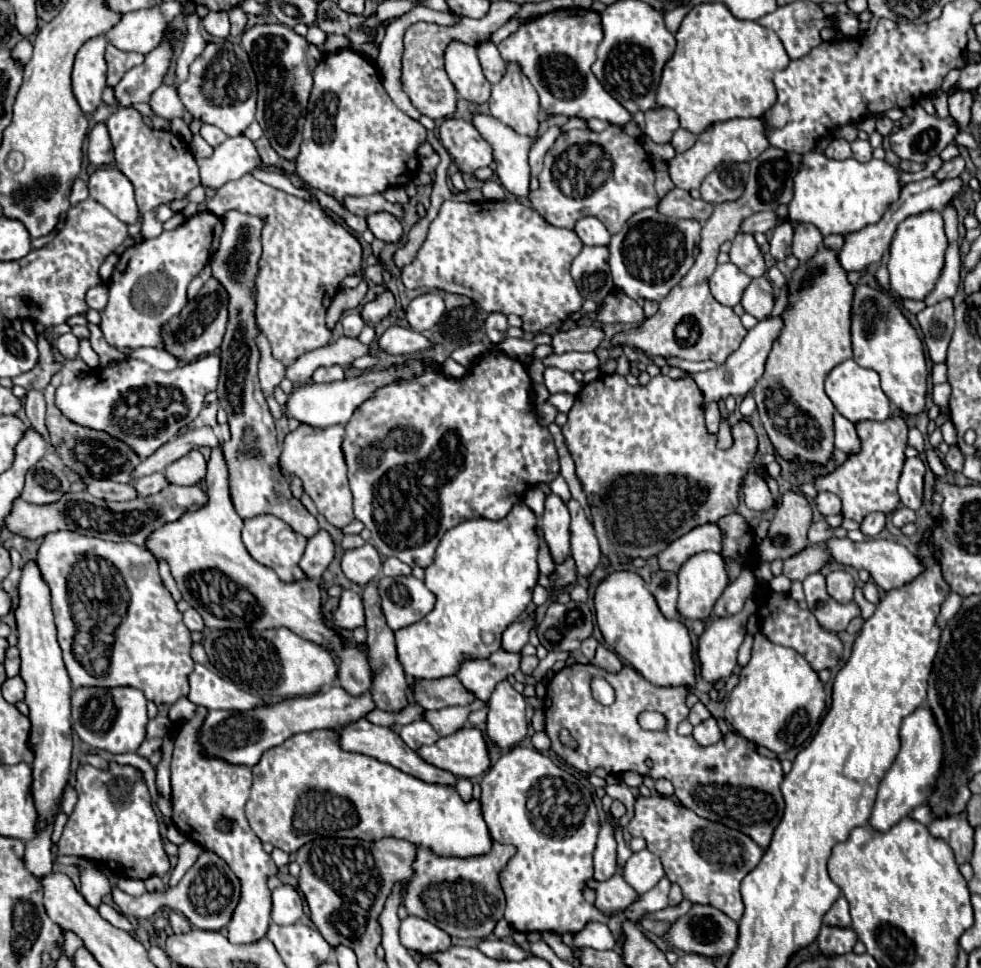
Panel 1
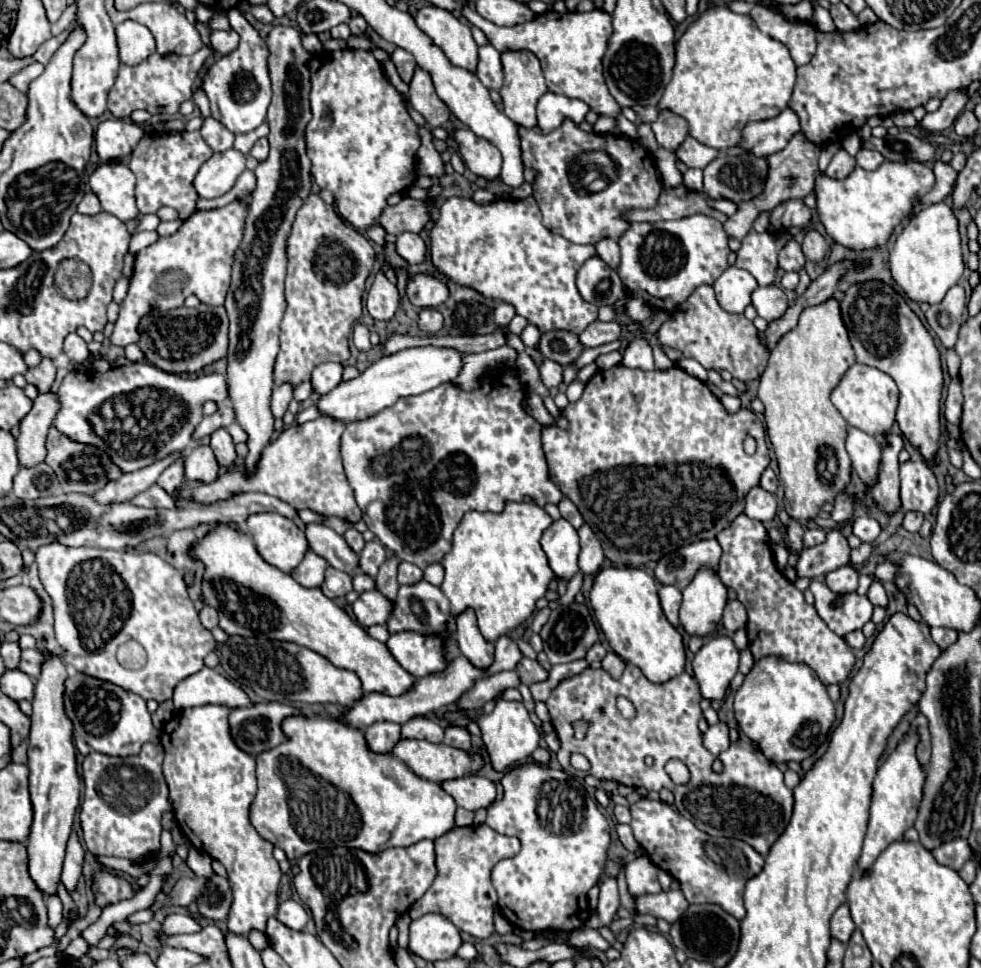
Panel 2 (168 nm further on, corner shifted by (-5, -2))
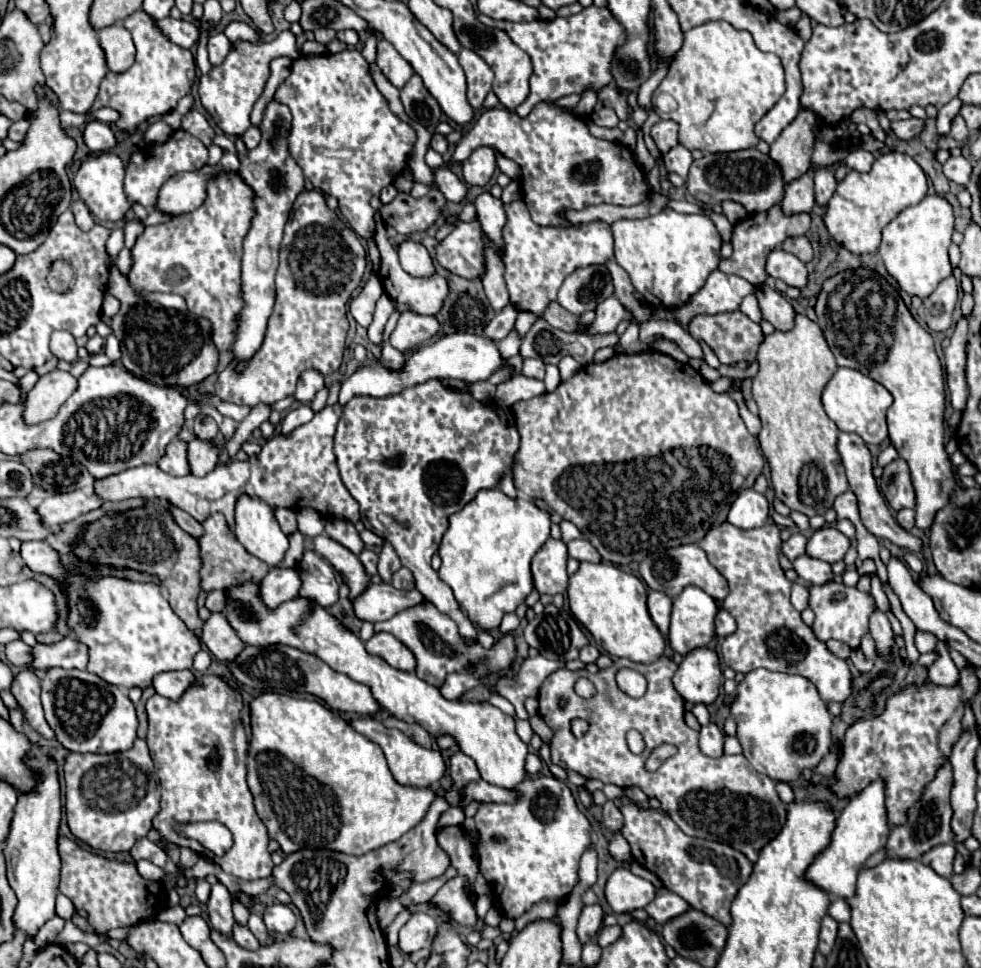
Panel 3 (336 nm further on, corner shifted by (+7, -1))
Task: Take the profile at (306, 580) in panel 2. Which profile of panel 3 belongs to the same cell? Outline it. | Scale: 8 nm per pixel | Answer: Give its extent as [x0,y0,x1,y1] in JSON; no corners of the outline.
[260,568,302,608]

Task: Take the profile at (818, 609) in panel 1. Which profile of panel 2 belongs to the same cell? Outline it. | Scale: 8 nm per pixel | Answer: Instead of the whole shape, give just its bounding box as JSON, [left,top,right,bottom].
[810,579,874,637]

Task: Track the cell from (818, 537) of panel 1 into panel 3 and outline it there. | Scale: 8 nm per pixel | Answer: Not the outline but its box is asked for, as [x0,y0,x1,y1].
[782,532,806,560]

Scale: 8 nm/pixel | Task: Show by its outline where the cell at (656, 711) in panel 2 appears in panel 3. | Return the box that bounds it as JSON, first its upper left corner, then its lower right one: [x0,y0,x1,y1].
[538,656,786,862]

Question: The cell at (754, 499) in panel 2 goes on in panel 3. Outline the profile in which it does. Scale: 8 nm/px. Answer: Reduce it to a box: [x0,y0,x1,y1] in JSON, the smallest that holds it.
[728,488,770,530]

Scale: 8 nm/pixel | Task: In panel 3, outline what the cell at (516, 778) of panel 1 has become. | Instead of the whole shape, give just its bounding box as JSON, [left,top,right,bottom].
[474,776,592,918]

